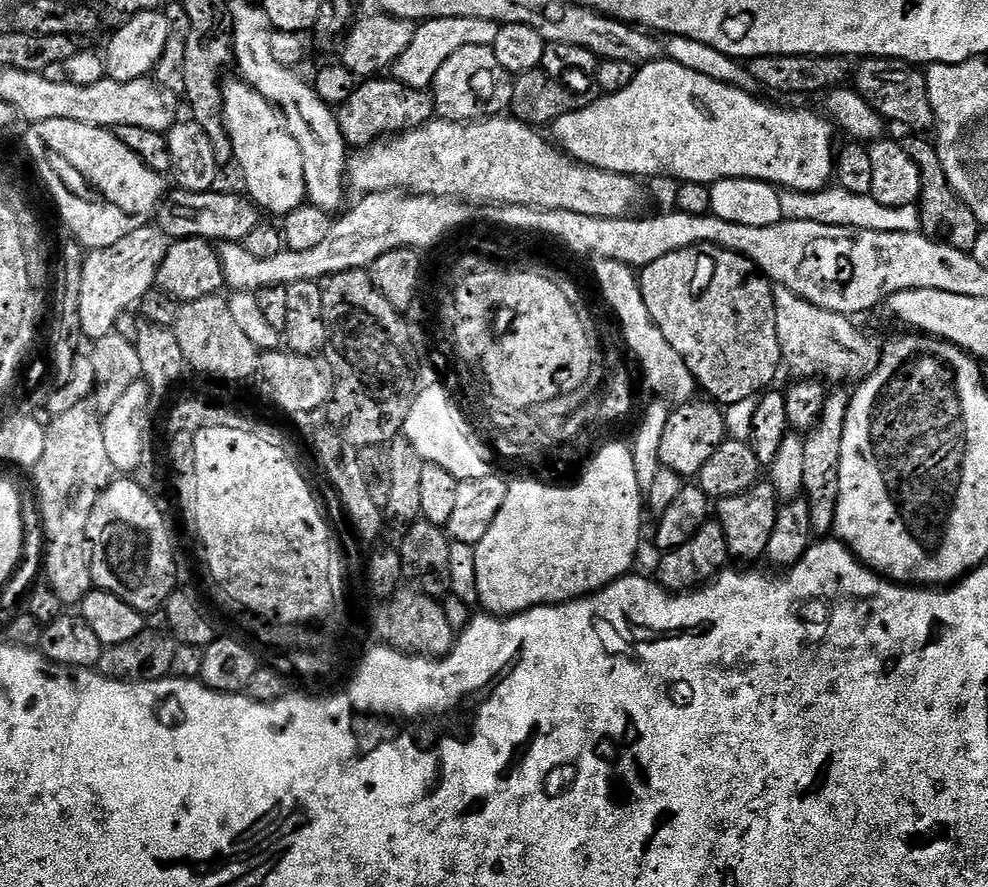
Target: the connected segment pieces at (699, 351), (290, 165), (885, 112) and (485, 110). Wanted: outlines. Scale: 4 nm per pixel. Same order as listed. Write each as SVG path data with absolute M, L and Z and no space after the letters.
M644 278L640 280L640 286L653 322L668 343L674 346L674 350L685 359L686 366L692 371L697 383L709 392L705 393L713 401L724 406L740 404L747 396L755 397L765 387L764 380L775 378L776 363L779 365L782 359L775 324L774 288L771 283L652 284Z
M235 79L228 82L226 80L221 85L224 100L223 117L234 156L240 160L240 170L246 186L245 193L257 207L264 210L270 208L280 216L288 215L307 195L304 151L285 126L271 101L265 99L247 81Z
M864 58L860 69L854 72L854 88L879 111L887 121L904 123L916 134L927 133L928 127L936 124L936 116L930 106L928 81L919 67L906 60Z
M471 44L446 58L435 69L430 92L435 97L435 107L441 108L449 119L475 120L485 114L495 113L509 103L513 77L498 62L495 51L483 44Z

